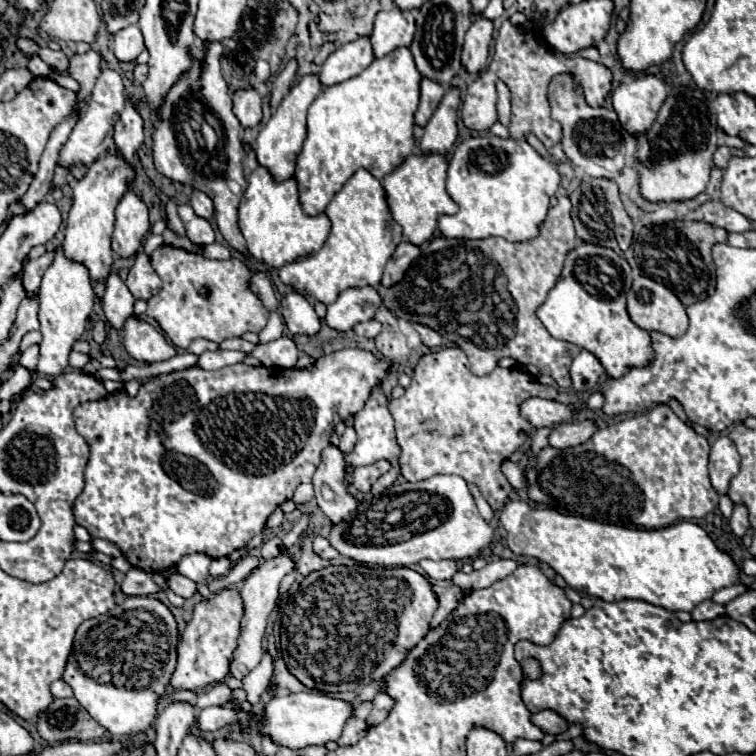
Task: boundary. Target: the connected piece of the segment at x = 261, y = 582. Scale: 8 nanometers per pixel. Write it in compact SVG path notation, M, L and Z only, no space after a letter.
M287 551L269 559L269 561L263 561L259 567L255 567L249 577L243 581L243 587L241 587L241 597L243 597L243 605L245 605L245 615L243 615L243 621L241 621L241 635L239 635L239 647L233 655L233 661L231 661L231 675L235 679L243 679L253 667L259 665L261 661L261 655L263 655L263 649L261 649L261 641L263 641L263 635L265 635L265 627L267 627L267 619L275 607L275 601L277 601L277 589L279 589L279 583L281 579L291 573L295 569L295 557L291 557Z

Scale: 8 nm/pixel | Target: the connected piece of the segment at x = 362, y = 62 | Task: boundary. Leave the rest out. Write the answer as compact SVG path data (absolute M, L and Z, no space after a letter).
M359 37L351 43L341 45L335 53L327 57L319 71L319 79L323 85L335 85L341 81L347 81L349 77L355 77L365 67L373 63L373 47L369 37Z

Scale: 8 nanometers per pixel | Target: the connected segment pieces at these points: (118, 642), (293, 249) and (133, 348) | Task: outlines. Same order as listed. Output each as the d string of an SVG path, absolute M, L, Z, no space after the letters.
M127 597L115 607L115 611L87 619L79 625L63 679L71 685L75 699L111 735L119 737L141 733L149 729L157 717L157 701L165 693L165 687L177 665L177 643L177 621L167 605L155 597Z
M257 167L251 177L249 185L241 197L239 205L239 229L247 241L247 251L253 259L263 261L267 267L281 267L289 261L297 261L307 257L309 253L317 253L329 237L331 221L325 213L321 215L305 215L299 201L297 179L289 177L277 181L267 167Z
M131 315L123 325L123 345L125 351L143 363L167 361L175 355L175 347L147 321Z

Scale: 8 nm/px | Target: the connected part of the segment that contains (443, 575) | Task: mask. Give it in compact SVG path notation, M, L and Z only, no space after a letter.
M421 559L419 565L431 579L451 579L457 573L457 563L455 561L429 561Z

